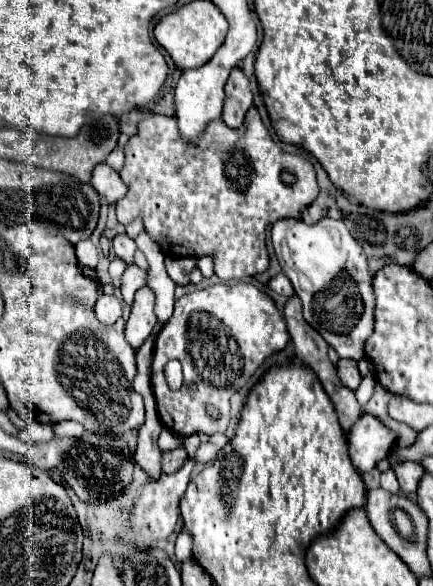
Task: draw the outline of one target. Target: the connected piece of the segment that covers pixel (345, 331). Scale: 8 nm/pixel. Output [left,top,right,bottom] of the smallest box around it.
[271,218,373,360]

